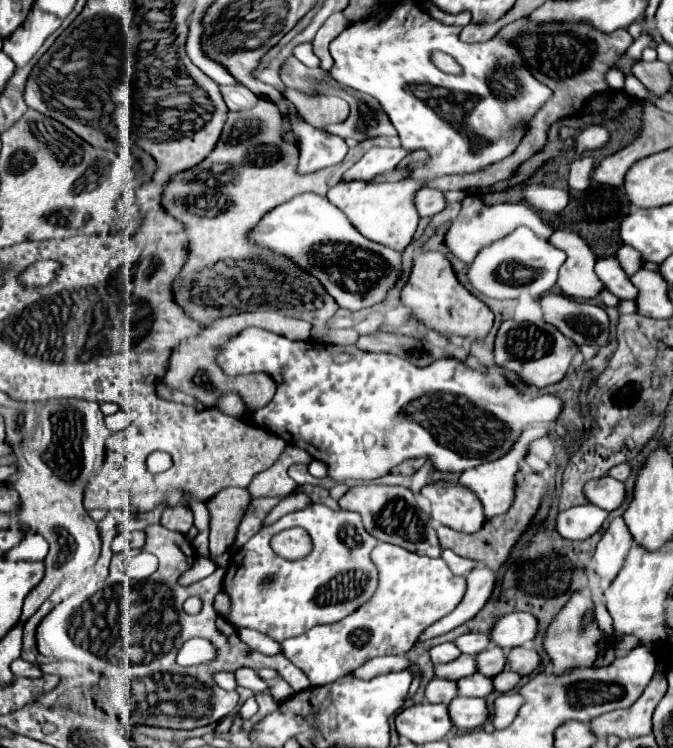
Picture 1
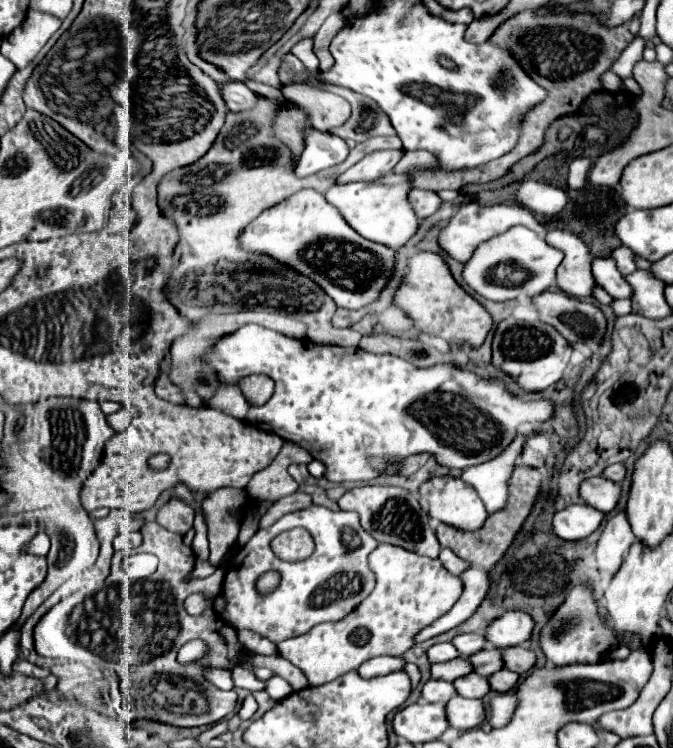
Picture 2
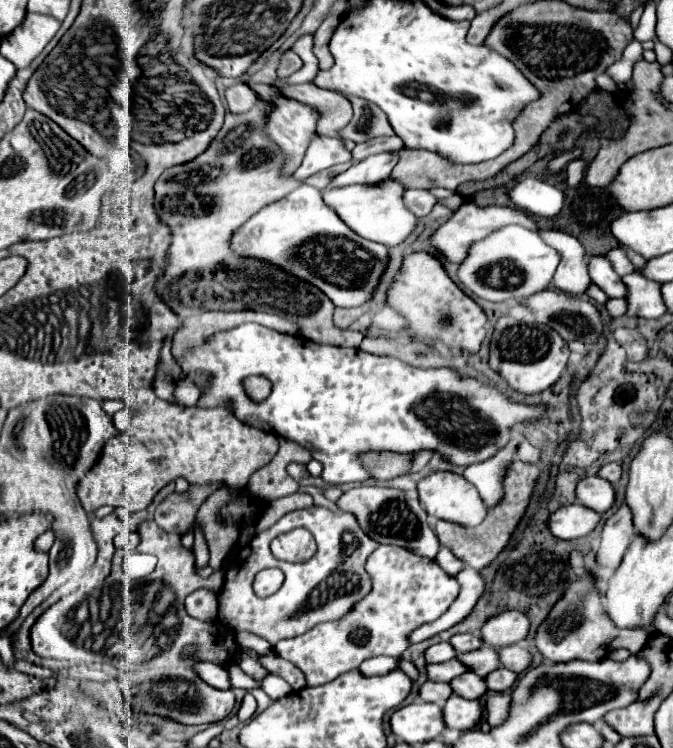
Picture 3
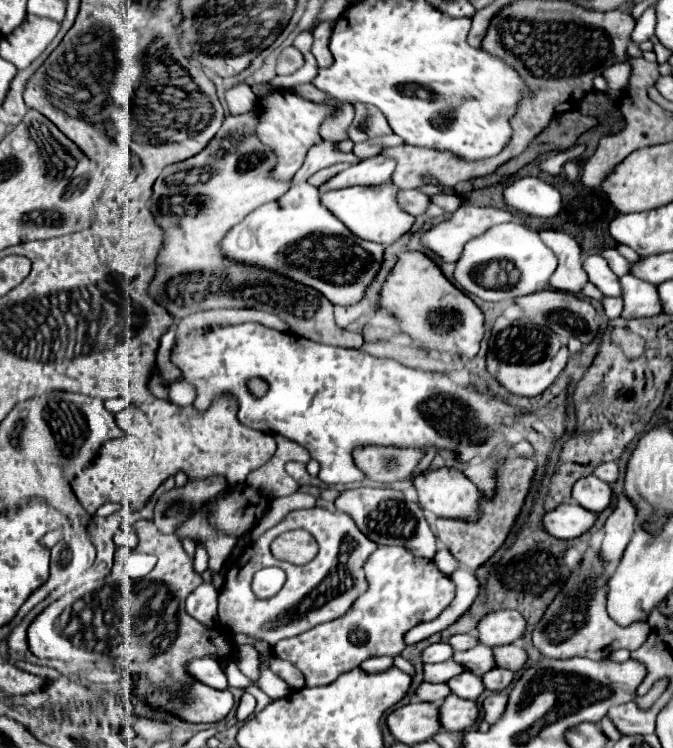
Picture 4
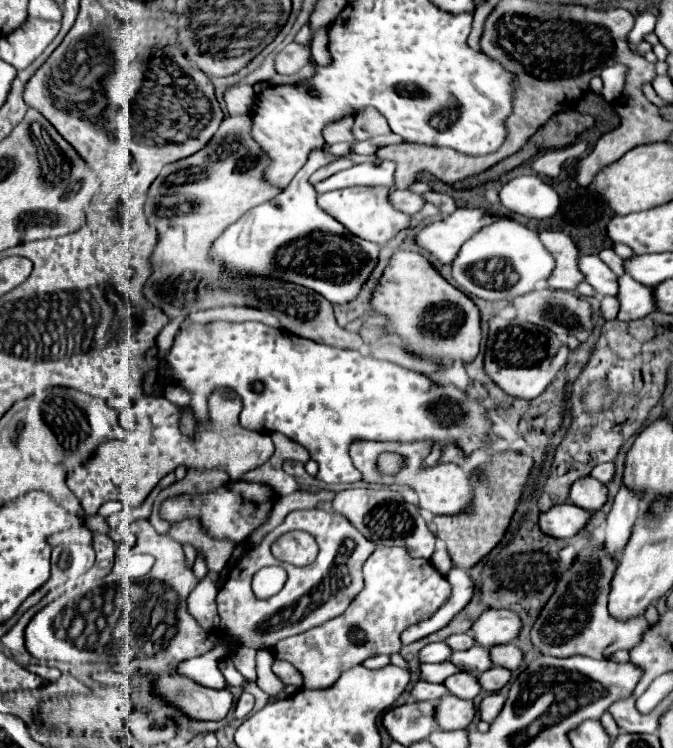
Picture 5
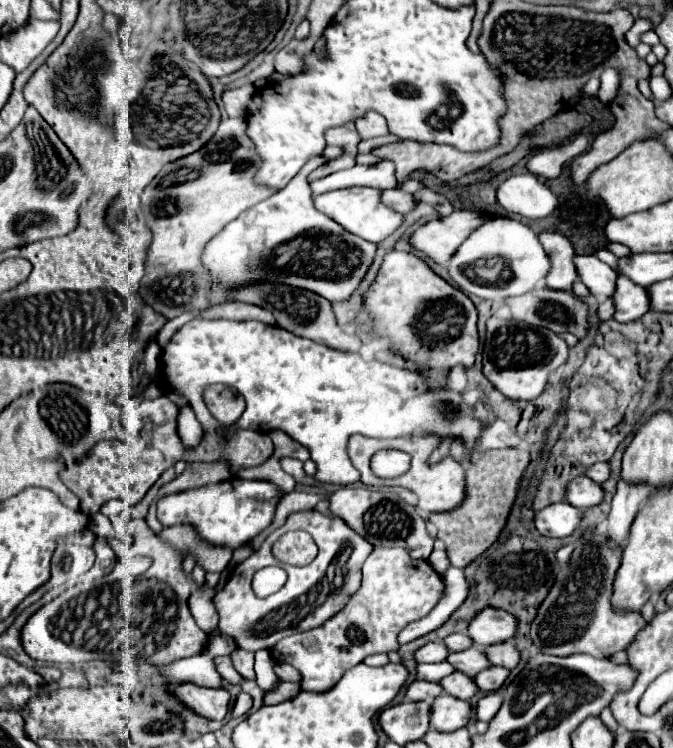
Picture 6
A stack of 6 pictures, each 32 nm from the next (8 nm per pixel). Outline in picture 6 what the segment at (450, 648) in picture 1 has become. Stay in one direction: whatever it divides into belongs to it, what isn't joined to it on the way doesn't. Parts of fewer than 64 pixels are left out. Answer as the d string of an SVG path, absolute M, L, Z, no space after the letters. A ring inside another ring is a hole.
M442 642L436 644L426 644L416 652L416 660L446 660L448 658L448 648Z

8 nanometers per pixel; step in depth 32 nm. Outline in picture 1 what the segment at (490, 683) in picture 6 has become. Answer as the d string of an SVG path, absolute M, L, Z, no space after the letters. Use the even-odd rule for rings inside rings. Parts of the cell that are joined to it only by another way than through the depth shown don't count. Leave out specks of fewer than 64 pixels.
M508 670L508 672L500 672L500 676L494 676L494 682L496 682L496 690L498 692L510 692L518 686L518 682L522 680L520 674Z

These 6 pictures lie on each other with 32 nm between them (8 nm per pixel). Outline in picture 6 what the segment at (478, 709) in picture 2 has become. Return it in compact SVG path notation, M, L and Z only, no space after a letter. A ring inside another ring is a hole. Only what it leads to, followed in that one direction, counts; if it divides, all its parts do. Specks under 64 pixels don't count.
M450 694L438 696L432 706L432 726L440 732L452 732L464 728L472 716L472 706L466 700Z

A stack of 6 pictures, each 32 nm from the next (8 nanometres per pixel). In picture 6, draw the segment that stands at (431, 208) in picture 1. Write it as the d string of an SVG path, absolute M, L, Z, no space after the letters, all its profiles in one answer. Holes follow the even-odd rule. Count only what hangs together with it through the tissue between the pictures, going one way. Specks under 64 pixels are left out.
M392 188L392 190L384 192L384 204L392 206L400 214L408 214L418 206L418 200L400 188Z

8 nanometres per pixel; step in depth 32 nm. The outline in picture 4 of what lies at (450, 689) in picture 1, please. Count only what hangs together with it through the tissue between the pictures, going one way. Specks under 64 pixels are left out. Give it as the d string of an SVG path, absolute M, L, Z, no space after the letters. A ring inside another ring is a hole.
M422 682L416 690L418 700L422 702L442 702L450 694L448 684L432 684L432 682Z

